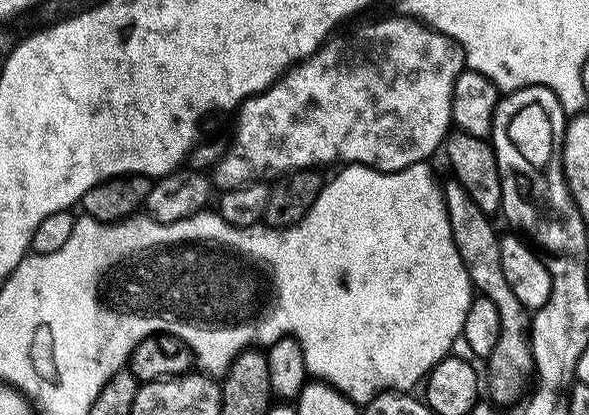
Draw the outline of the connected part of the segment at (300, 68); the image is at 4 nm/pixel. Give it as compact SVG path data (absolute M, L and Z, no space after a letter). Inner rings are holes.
M394 17L395 19L383 19L372 27L363 27L355 31L351 39L328 38L327 42L314 51L309 58L290 67L282 79L279 79L273 86L267 87L260 95L253 95L251 98L240 103L237 108L235 119L235 136L232 134L229 139L227 152L221 157L221 161L210 172L209 178L220 192L229 189L237 189L246 183L261 183L264 181L275 181L280 177L304 169L315 169L318 163L335 163L350 165L361 163L364 167L372 167L378 171L400 171L409 165L428 162L435 150L444 146L445 140L452 130L451 102L453 101L453 85L457 77L465 69L463 50L451 40L448 35L441 34L428 27L426 23L410 17Z

